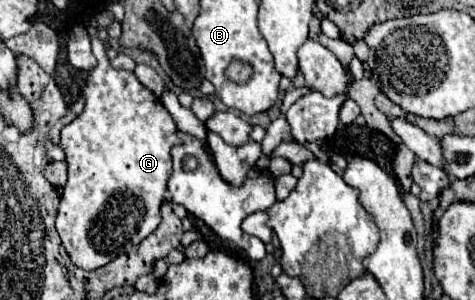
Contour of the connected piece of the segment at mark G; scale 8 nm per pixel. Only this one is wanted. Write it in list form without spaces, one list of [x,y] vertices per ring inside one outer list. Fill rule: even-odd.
[[[95,18],[87,22],[87,32],[99,64],[89,72],[87,84],[83,88],[85,110],[61,130],[61,146],[69,162],[69,180],[61,194],[57,232],[75,266],[83,270],[97,270],[115,256],[135,248],[159,226],[159,206],[165,200],[167,180],[171,174],[169,150],[177,145],[177,126],[161,100],[151,90],[147,90],[133,72],[115,70],[109,64],[107,46],[97,36]]]

